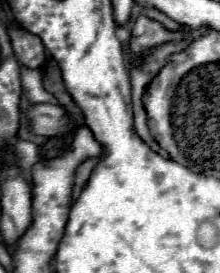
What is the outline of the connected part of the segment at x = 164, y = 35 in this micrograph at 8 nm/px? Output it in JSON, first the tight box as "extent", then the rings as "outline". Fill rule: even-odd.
{"extent":[130,17,180,53],"outline":[[[138,17],[134,27],[132,27],[132,41],[130,41],[130,49],[134,53],[146,53],[148,49],[166,43],[170,39],[180,39],[180,33],[170,33],[166,31],[160,23],[150,21],[148,17]]]}

